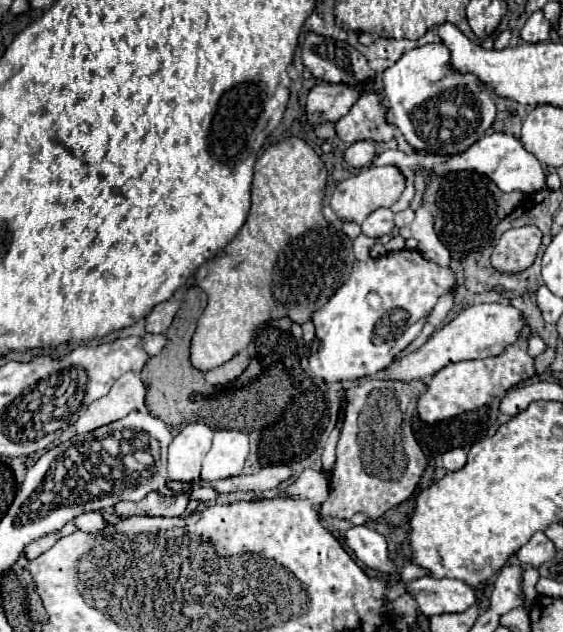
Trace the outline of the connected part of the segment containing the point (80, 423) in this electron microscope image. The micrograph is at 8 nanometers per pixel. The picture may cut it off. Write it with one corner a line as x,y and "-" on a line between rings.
130,373
122,375
112,385
108,395
90,403
86,407
84,415
80,415
78,421
62,433
62,441
68,441
76,435
90,433
100,425
118,421
118,419
126,417
130,411
146,411
144,393
146,393
146,387
140,381
140,375
130,375

